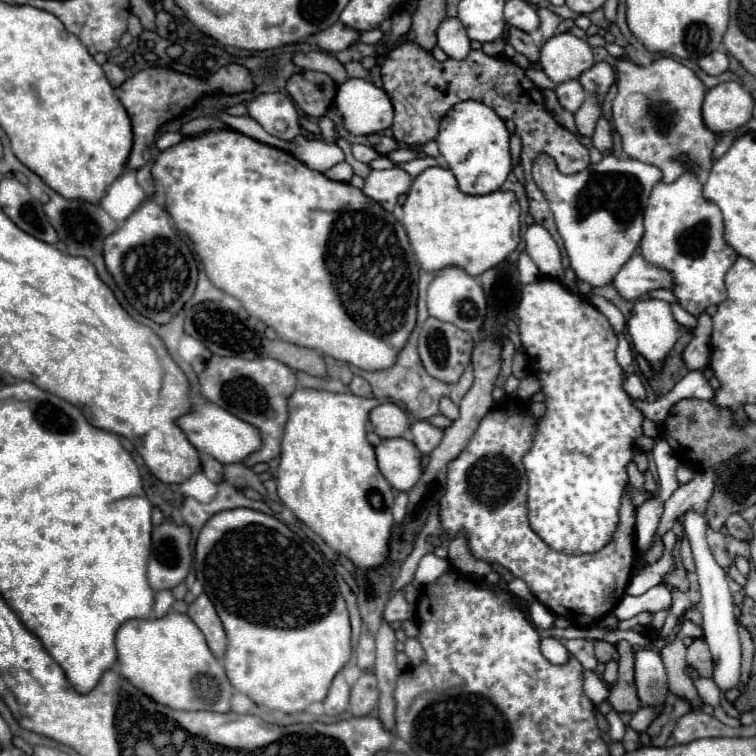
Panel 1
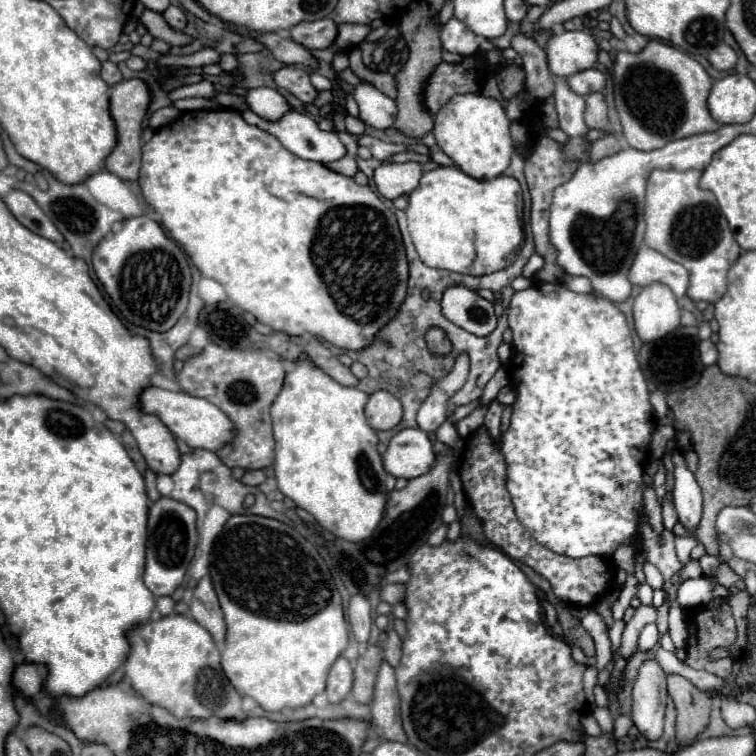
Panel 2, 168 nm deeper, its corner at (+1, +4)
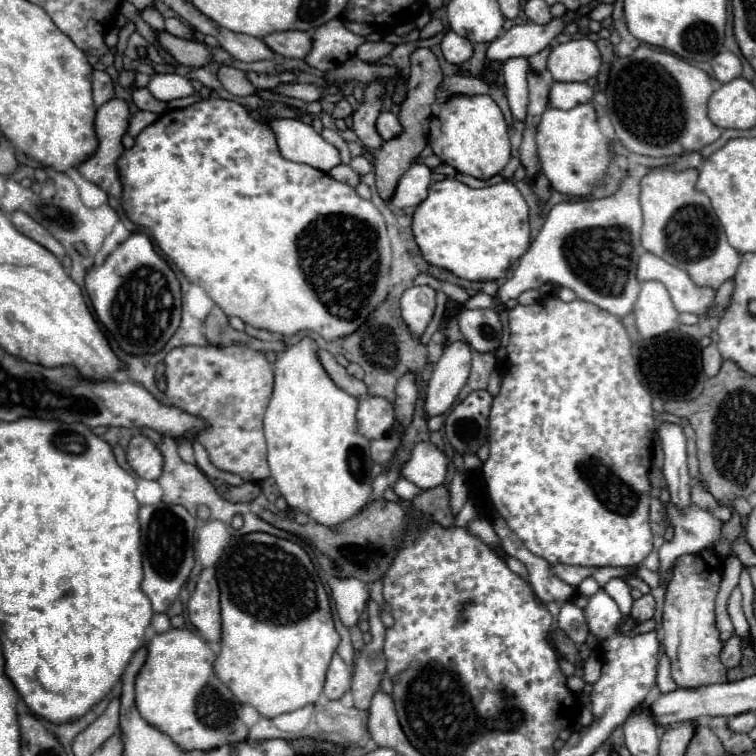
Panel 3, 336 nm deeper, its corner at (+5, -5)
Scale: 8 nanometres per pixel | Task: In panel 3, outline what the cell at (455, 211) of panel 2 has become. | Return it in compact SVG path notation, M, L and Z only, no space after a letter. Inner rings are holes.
M445 178L429 188L429 196L413 214L413 234L423 258L465 280L497 280L531 244L529 208L513 182L469 188Z

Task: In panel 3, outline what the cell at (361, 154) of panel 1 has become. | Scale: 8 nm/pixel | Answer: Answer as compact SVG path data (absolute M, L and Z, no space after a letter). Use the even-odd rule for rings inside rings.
M357 156L357 158L351 158L351 164L349 164L359 176L365 176L373 170L373 164L365 158L365 156Z

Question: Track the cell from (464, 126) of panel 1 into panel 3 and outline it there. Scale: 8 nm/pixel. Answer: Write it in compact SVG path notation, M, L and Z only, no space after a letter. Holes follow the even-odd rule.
M457 94L441 104L439 114L431 118L429 146L433 148L435 156L453 166L457 172L487 180L495 174L501 174L501 170L509 162L509 126L503 118L501 108L491 96Z

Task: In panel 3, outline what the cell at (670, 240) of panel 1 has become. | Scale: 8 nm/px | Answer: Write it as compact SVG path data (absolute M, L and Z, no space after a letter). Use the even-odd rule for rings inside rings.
M661 166L649 170L641 178L641 244L655 256L687 270L695 284L717 290L725 280L735 276L741 264L741 254L727 242L707 194L695 190L697 176L697 170L673 170L671 166Z

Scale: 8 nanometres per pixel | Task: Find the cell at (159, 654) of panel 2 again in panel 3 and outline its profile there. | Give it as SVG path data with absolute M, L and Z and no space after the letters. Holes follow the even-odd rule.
M171 628L165 634L155 634L153 640L147 644L149 656L143 664L137 682L135 682L135 702L139 714L157 730L171 736L171 740L183 750L213 750L219 746L235 746L245 742L249 736L249 728L239 720L239 700L231 694L231 690L217 678L213 670L215 652L209 644L191 630L185 628Z

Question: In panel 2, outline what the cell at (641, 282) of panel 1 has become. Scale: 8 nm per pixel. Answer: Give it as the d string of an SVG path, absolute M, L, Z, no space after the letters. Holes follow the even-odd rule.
M645 245L635 255L635 261L631 265L631 273L627 275L627 279L637 287L647 287L659 281L667 285L675 293L675 297L683 297L689 285L689 273L683 265L663 257L661 253Z

